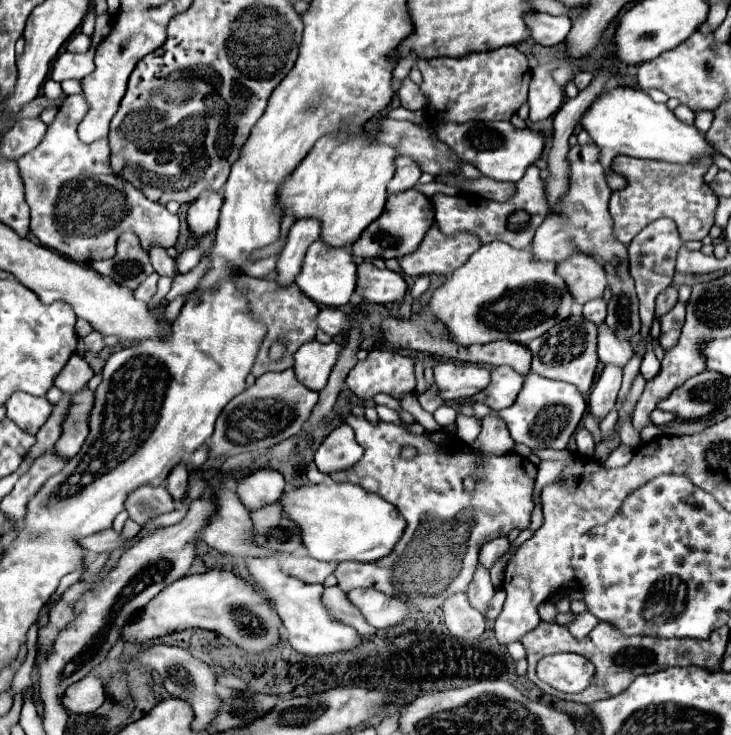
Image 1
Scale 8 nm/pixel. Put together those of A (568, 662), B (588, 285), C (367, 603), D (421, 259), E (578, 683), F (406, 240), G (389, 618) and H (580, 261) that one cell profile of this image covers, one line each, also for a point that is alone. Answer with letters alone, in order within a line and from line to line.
A E
B H
C G
D
F

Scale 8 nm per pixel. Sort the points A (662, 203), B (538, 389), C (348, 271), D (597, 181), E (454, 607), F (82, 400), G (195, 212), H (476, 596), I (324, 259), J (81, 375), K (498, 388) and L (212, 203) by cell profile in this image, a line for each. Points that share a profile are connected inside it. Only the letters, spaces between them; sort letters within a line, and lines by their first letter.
A
B
C I
D
E
F
G L
H
J
K

